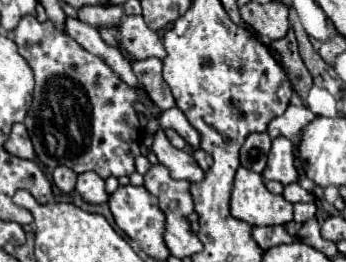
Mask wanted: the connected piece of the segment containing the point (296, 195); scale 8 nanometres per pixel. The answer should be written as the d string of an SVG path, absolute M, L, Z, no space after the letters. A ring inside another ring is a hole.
M298 183L286 185L282 197L284 197L286 201L290 201L290 203L298 203L298 201L314 201L314 193L302 189Z

